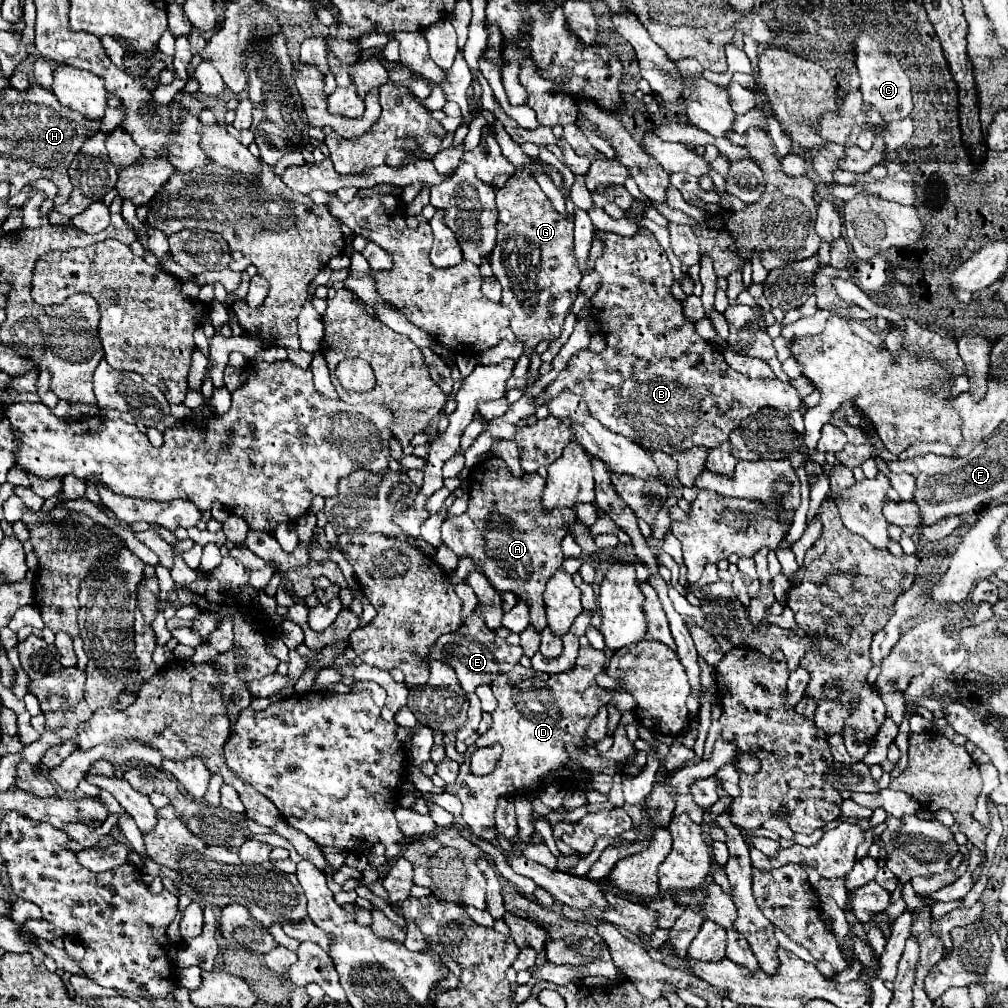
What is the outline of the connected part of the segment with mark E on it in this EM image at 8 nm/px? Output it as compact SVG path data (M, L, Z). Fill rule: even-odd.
M470 614L464 626L454 634L444 634L442 638L438 638L430 654L430 662L440 660L454 666L458 680L466 692L474 692L476 686L490 684L498 674L510 672L520 662L520 658L522 658L522 648L512 646L506 640L498 638L490 628L486 628L486 624L482 622L482 618L478 618L478 614Z

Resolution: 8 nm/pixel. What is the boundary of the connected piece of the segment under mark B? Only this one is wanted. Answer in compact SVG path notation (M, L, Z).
M638 228L638 232L630 238L622 238L612 232L598 232L600 242L604 242L602 256L596 258L594 270L600 274L602 282L598 292L592 296L592 314L600 324L600 330L606 338L606 350L600 354L592 352L578 352L568 362L566 370L562 370L542 396L538 396L532 404L532 400L526 400L524 396L514 402L504 416L494 418L488 428L474 440L472 448L464 454L466 468L474 466L474 460L480 454L490 452L490 446L498 440L514 440L514 430L518 426L526 424L528 416L534 416L536 408L546 404L546 398L554 398L554 394L568 388L570 392L584 398L584 402L590 408L590 414L598 418L608 430L618 432L648 450L662 450L666 454L674 454L674 450L688 450L690 446L718 446L720 442L728 440L730 430L740 424L750 414L756 414L760 408L770 406L782 412L798 410L800 396L798 392L788 384L780 382L778 378L746 378L744 374L732 370L724 356L714 350L714 346L700 338L694 330L694 324L686 320L682 314L682 304L672 296L670 286L674 284L674 274L670 260L664 252L664 248L658 244L654 234L646 228Z

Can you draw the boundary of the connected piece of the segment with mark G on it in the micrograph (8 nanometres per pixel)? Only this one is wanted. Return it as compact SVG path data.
M516 172L504 188L496 190L496 206L498 206L498 242L494 254L490 256L490 264L496 280L502 284L502 304L514 312L510 320L510 328L518 340L524 344L524 354L532 356L534 348L546 340L552 342L562 334L564 318L572 308L578 292L578 284L582 274L578 270L578 262L574 256L574 224L566 220L560 212L554 210L548 196L540 190L530 172Z

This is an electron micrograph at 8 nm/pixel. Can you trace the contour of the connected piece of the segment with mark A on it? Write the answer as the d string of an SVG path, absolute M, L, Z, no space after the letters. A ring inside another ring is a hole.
M486 458L476 464L470 474L470 506L462 516L444 520L442 540L452 548L458 558L472 558L476 570L482 572L498 592L514 592L520 600L528 602L530 626L542 632L546 622L546 610L542 590L546 578L562 564L562 540L576 522L576 512L554 510L542 514L538 502L544 490L544 478L538 473L524 474L516 478L500 458Z

